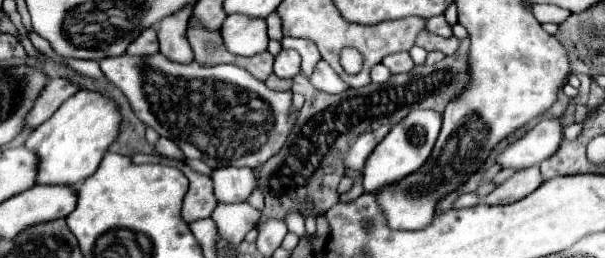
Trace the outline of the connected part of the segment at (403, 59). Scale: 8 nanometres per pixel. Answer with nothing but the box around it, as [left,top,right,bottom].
[383,52,413,74]

